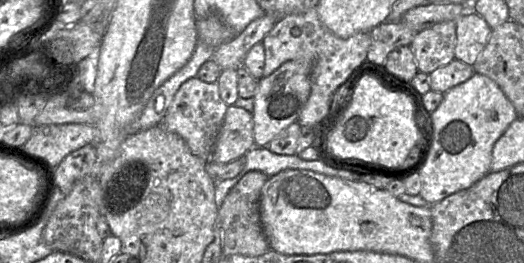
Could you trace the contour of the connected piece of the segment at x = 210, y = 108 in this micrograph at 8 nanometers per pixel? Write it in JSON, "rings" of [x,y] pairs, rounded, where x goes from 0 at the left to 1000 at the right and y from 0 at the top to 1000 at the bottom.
{"rings":[[[368,293],[353,308],[334,354],[309,475],[321,498],[342,513],[370,589],[401,608],[433,411],[435,399],[420,373],[414,316],[393,316]]]}

